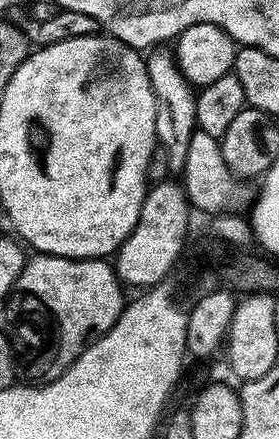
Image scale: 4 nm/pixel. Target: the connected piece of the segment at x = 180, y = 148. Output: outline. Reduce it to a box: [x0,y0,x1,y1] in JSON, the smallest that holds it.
[146,47,197,170]

